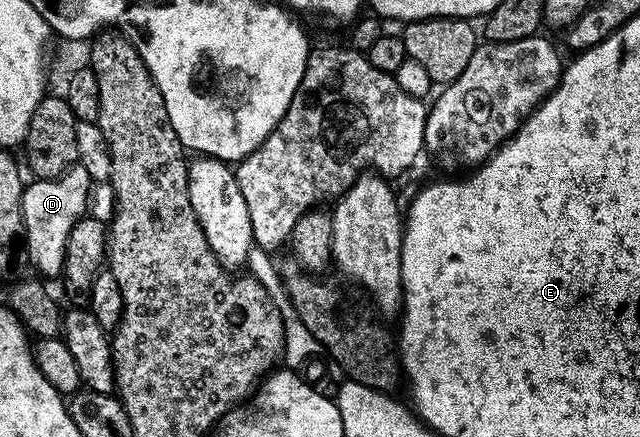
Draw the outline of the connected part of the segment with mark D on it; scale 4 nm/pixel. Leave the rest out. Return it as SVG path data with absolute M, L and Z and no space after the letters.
M73 164L61 172L55 180L31 179L22 190L22 226L24 244L30 260L43 272L41 275L61 277L68 234L72 226L87 215L92 181L82 164Z

